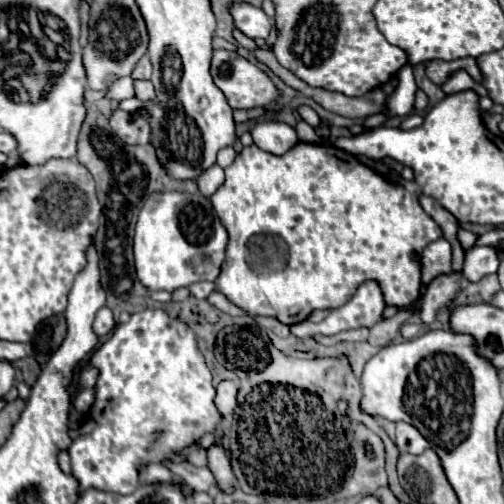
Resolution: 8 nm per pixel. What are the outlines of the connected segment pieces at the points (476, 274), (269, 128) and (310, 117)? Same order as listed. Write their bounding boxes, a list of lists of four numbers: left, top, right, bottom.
[[464,246,498,282],[252,120,298,156],[300,106,320,128]]

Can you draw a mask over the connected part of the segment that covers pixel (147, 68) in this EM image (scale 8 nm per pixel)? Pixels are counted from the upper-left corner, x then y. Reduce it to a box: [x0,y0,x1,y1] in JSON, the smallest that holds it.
[132,56,152,80]

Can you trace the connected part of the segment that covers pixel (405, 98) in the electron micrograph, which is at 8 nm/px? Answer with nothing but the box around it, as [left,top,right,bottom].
[388,64,418,116]

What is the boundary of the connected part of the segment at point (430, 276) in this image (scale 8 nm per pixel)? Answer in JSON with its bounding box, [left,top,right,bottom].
[420,236,452,286]

